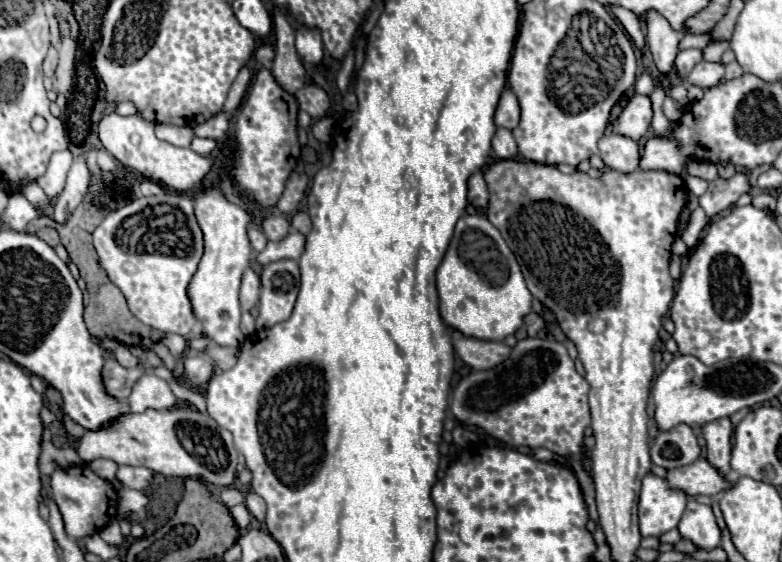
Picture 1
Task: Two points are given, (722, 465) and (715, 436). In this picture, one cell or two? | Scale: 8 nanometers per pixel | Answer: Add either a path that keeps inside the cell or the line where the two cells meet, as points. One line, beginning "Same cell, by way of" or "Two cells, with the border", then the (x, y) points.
Same cell, by way of (718, 461), (712, 442)

